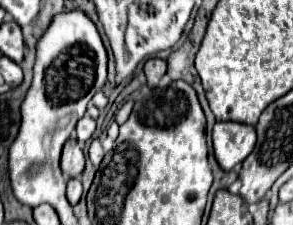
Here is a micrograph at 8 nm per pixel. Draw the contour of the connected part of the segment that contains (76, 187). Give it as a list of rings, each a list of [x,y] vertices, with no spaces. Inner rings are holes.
[[[70,179],[68,181],[68,191],[66,191],[66,197],[68,197],[70,205],[76,205],[80,201],[80,195],[82,195],[82,183],[78,179]]]

